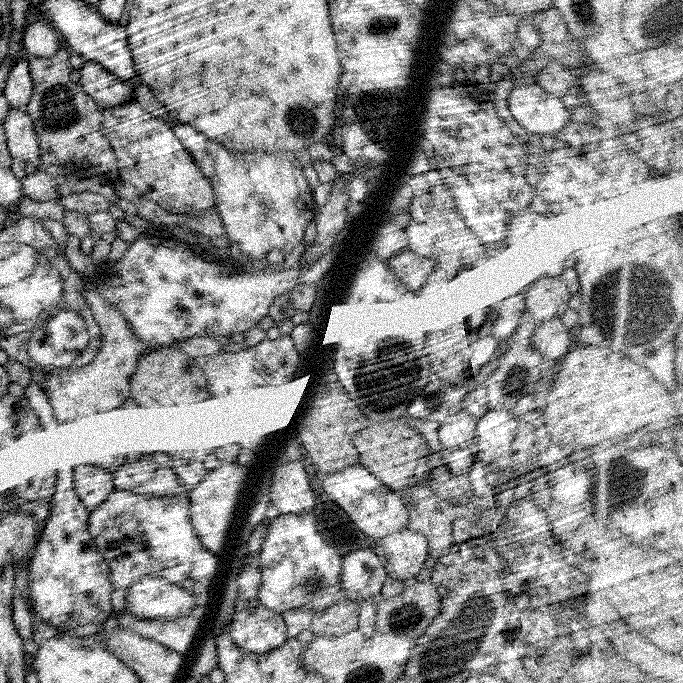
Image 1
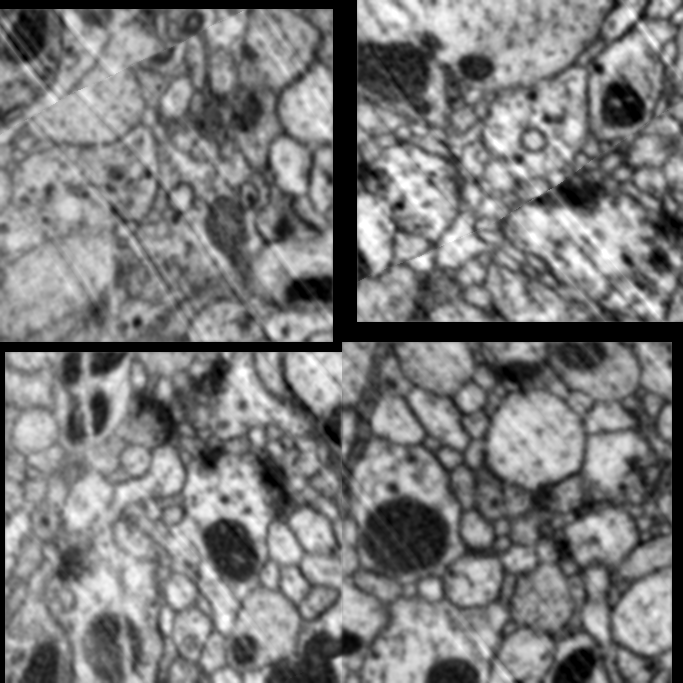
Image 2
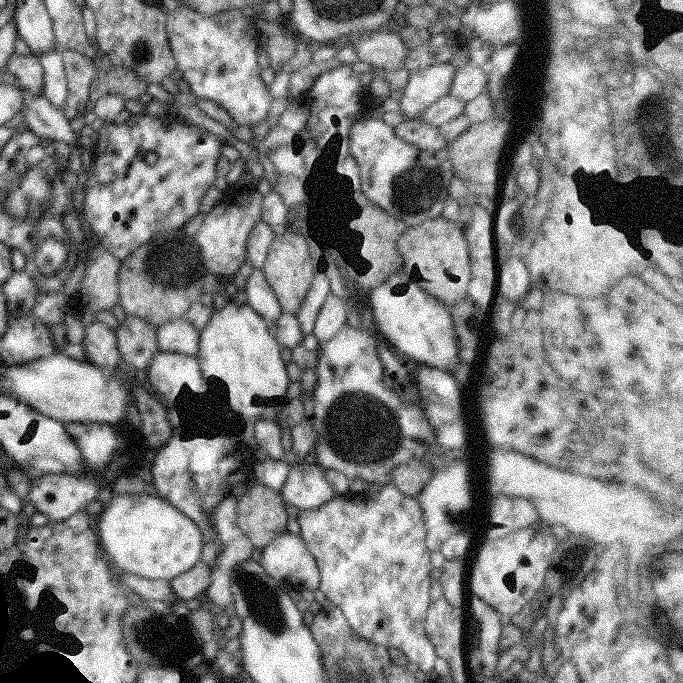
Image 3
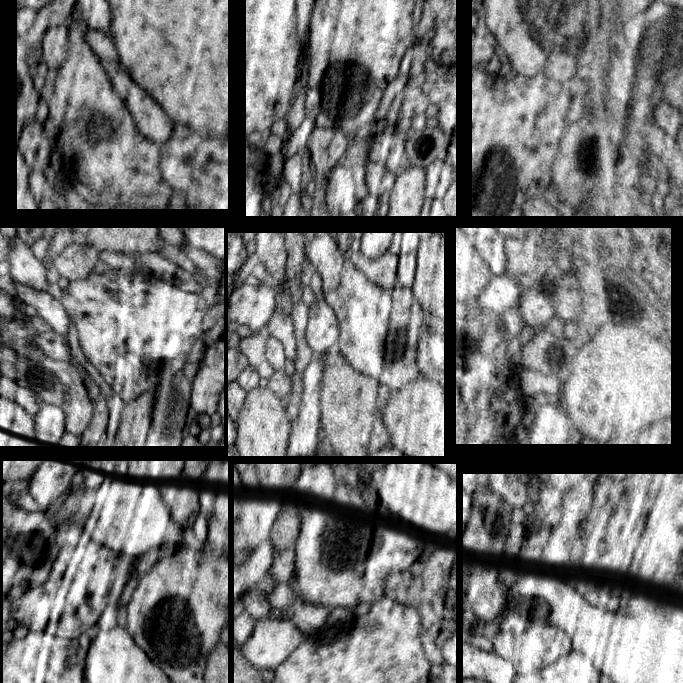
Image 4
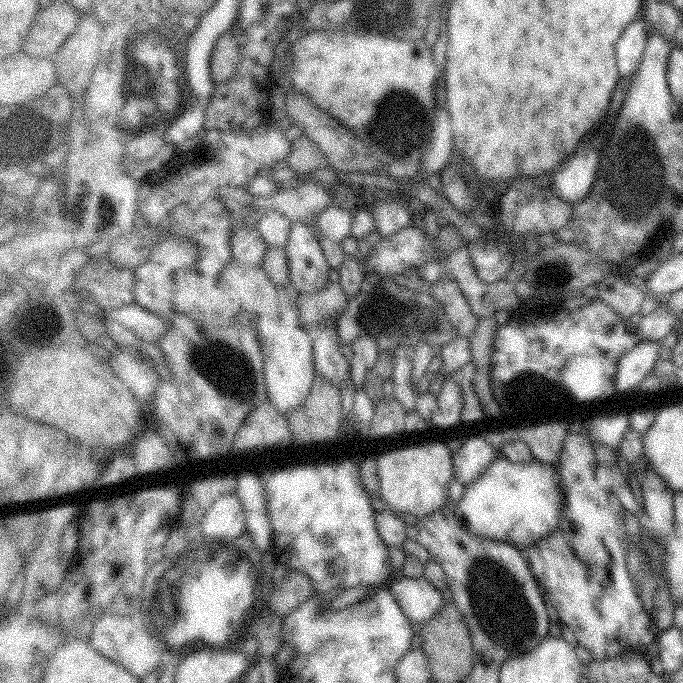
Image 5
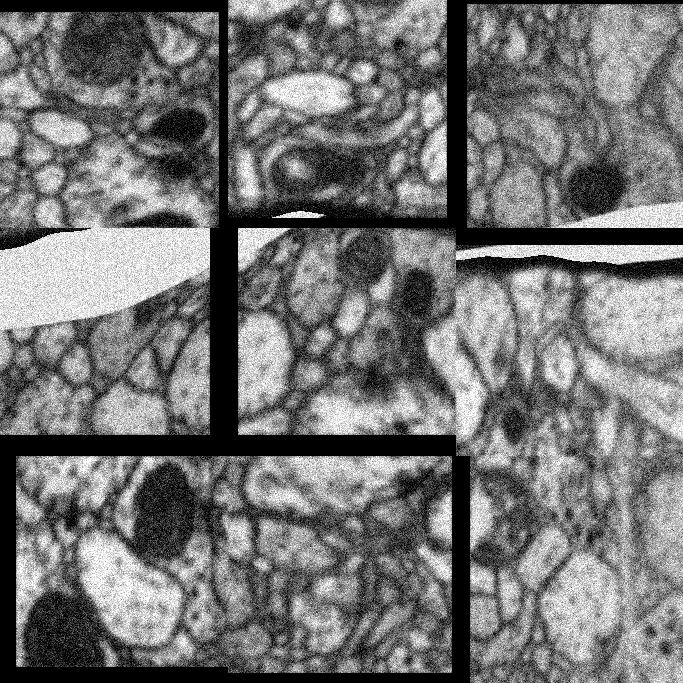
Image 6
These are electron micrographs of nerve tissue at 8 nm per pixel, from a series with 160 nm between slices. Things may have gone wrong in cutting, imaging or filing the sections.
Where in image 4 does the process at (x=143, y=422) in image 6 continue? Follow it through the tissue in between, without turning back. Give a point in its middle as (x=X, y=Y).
(x=134, y=521)

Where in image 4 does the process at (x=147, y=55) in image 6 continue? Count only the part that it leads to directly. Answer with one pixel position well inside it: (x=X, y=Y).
(x=101, y=152)

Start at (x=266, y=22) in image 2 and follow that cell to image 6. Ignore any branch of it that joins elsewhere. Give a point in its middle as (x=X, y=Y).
(x=485, y=318)

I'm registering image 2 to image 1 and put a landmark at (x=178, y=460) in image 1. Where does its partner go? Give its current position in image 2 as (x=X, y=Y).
(x=608, y=392)

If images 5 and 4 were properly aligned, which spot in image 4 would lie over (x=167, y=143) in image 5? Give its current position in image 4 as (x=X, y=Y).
(x=534, y=71)

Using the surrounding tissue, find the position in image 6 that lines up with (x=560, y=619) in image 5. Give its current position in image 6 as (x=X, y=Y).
(x=99, y=507)

